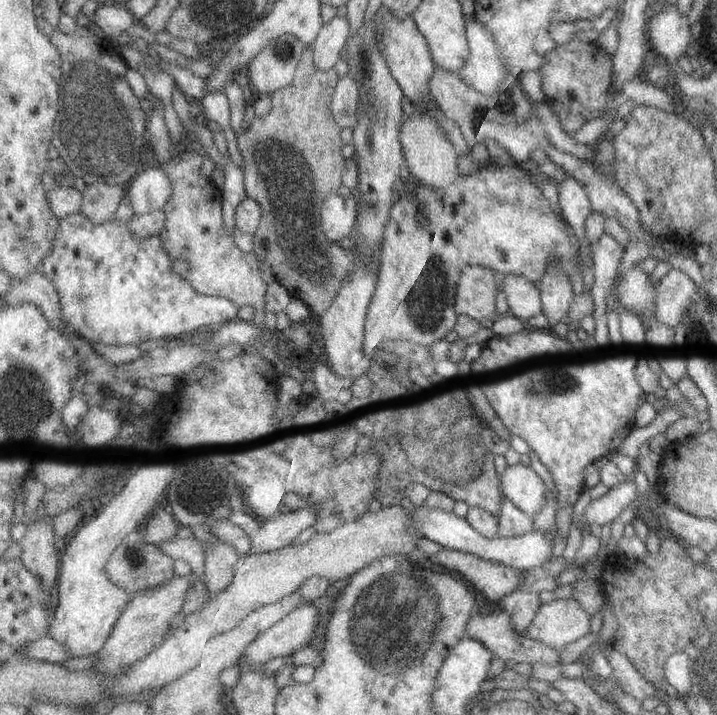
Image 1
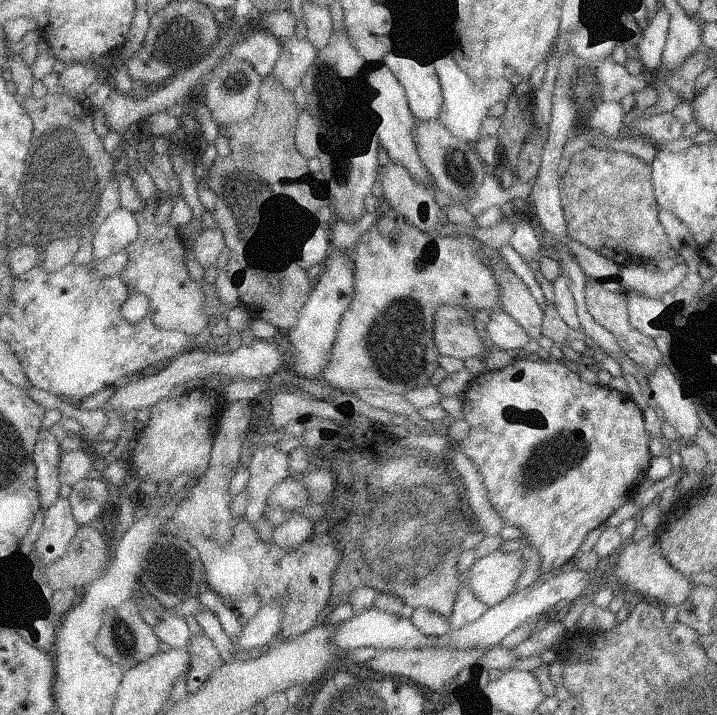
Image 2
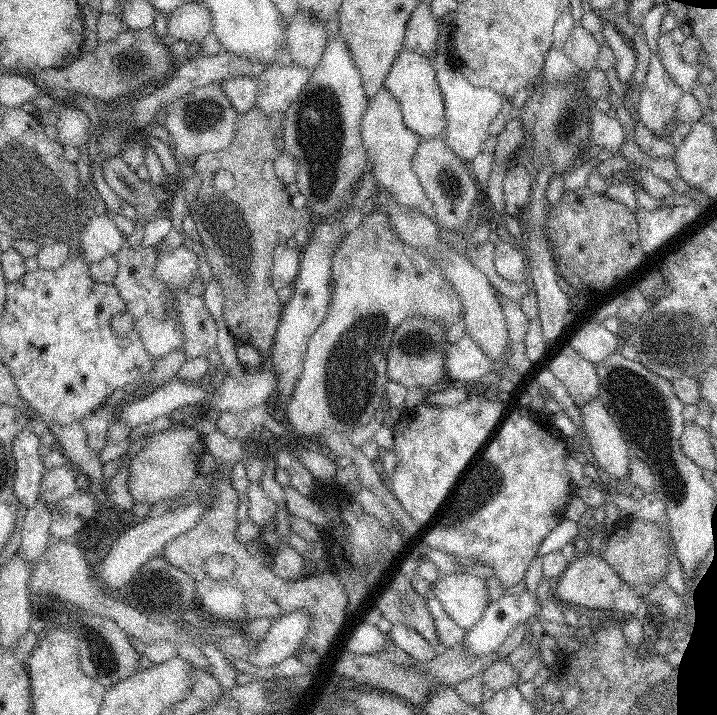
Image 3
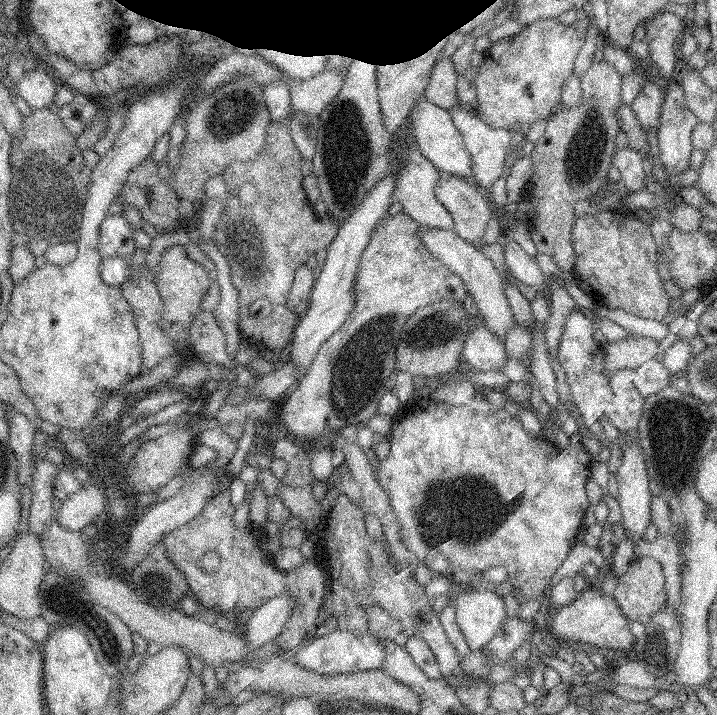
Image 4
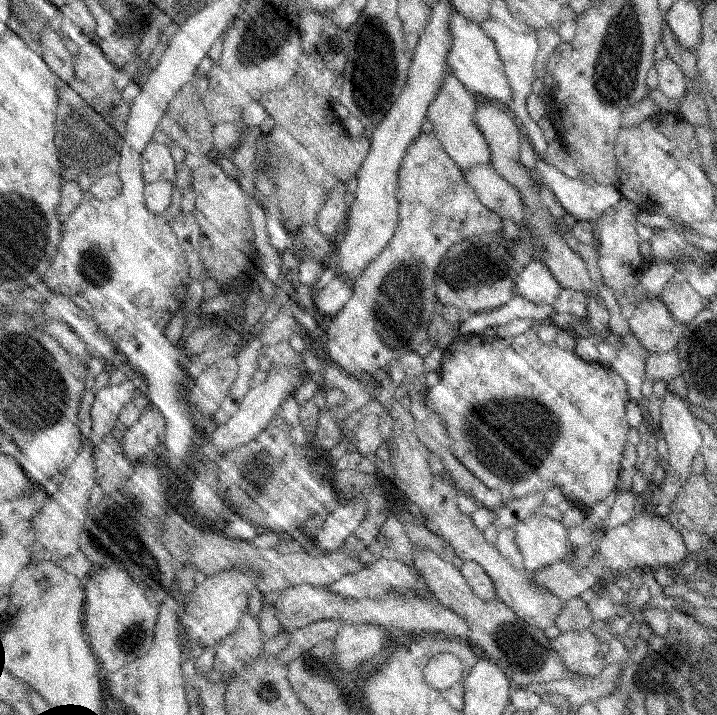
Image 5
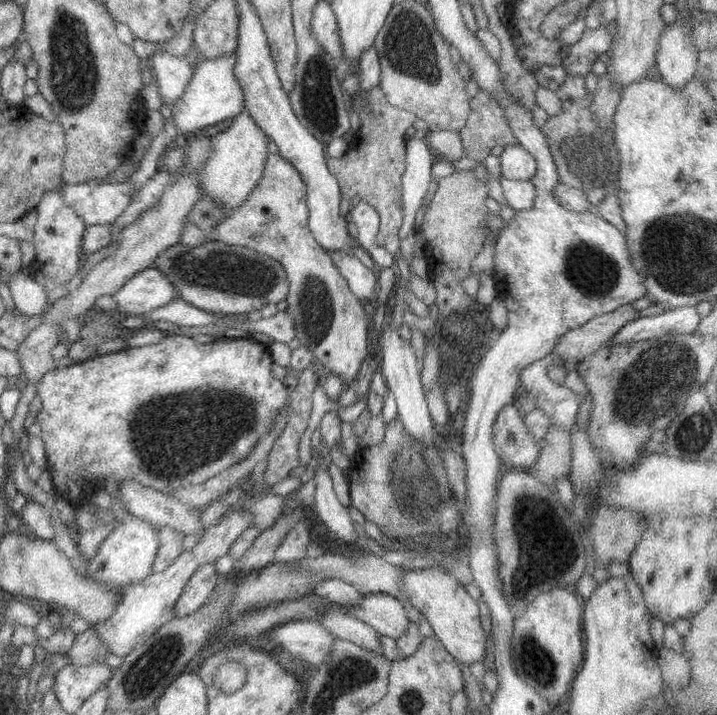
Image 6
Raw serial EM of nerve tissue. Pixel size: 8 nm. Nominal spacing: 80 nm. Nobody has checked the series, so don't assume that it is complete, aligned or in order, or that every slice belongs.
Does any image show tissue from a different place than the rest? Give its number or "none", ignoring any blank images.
none

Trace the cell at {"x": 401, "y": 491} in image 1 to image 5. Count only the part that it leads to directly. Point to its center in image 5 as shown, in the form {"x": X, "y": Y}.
{"x": 428, "y": 500}

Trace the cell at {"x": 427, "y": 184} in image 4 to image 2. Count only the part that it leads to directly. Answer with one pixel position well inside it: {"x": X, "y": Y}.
{"x": 385, "y": 100}

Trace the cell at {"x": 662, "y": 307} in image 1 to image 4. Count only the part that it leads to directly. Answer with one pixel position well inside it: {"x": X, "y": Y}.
{"x": 649, "y": 376}

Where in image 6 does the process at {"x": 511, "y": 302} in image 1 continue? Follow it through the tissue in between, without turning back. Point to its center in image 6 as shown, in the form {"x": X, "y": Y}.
{"x": 145, "y": 291}

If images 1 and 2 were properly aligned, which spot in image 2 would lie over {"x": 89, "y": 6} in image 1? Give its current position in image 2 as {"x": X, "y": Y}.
{"x": 59, "y": 69}

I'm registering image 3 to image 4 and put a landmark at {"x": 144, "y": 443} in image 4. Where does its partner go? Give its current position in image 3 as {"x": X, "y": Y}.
{"x": 148, "y": 446}

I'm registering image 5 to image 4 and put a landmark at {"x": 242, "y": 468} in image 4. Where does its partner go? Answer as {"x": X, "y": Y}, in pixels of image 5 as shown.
{"x": 293, "y": 396}

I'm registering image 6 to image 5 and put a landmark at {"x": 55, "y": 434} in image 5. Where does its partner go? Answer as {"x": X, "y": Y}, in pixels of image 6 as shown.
{"x": 618, "y": 432}

